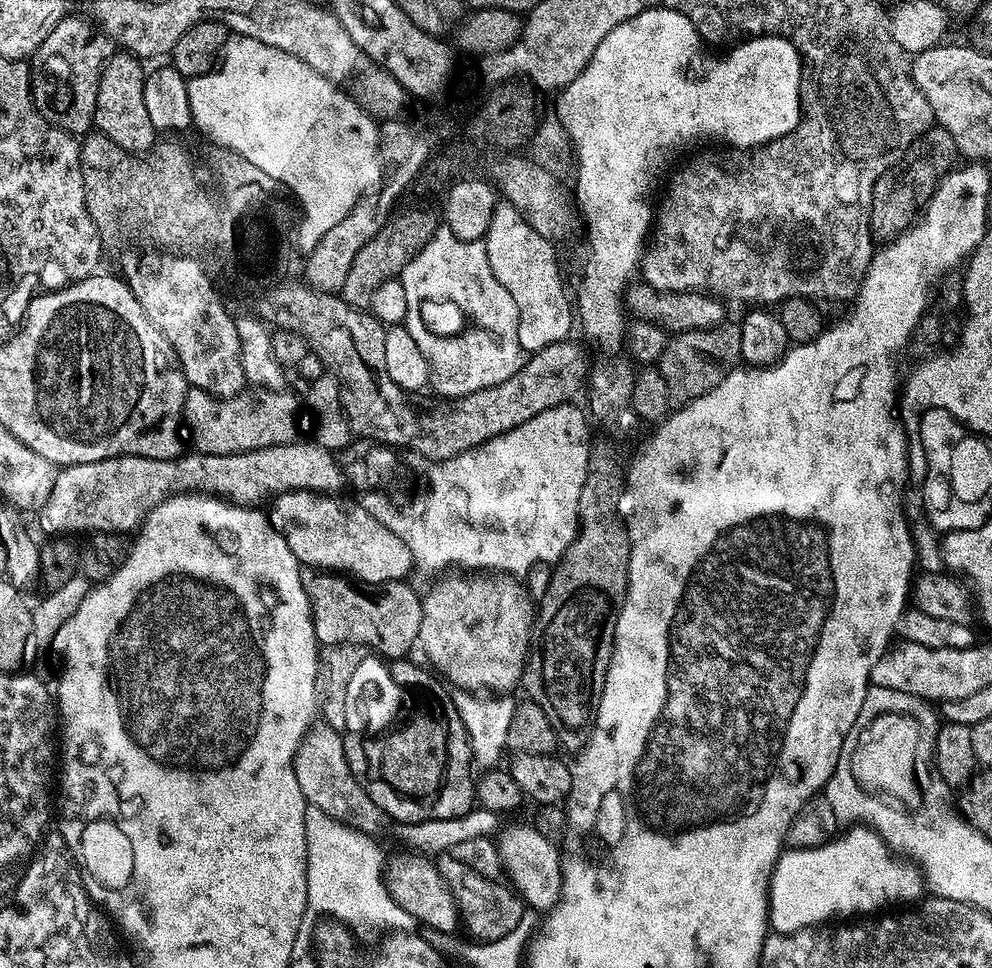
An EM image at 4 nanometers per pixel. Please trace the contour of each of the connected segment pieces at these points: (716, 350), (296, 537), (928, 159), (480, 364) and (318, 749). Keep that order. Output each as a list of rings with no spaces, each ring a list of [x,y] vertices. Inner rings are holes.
[[[728,322],[705,332],[677,332],[669,339],[668,346],[658,361],[658,371],[666,380],[671,399],[687,402],[714,390],[714,386],[718,386],[726,374],[735,370],[741,363],[741,350],[740,326],[736,322]]]
[[[282,492],[279,493],[271,501],[272,509],[266,512],[268,523],[271,531],[280,533],[280,537],[286,542],[286,546],[290,546],[290,550],[294,553],[297,560],[300,561],[301,565],[309,568],[323,568],[325,570],[331,570],[337,574],[347,574],[355,579],[364,580],[367,584],[385,584],[391,580],[404,580],[407,577],[407,572],[414,568],[414,561],[410,550],[406,546],[406,542],[402,542],[399,532],[392,532],[388,529],[385,524],[378,522],[378,518],[374,518],[368,511],[365,510],[359,503],[357,504],[343,504],[342,501],[336,500],[335,495],[332,494],[317,494],[314,492]]]
[[[933,126],[928,128],[906,150],[906,154],[874,186],[872,195],[872,234],[877,241],[887,242],[907,230],[919,217],[937,184],[952,171],[958,153],[950,130]]]
[[[441,226],[404,269],[408,276],[400,273],[398,279],[402,286],[408,284],[406,306],[412,304],[412,327],[407,330],[425,355],[431,372],[431,387],[436,387],[441,397],[465,396],[479,388],[501,384],[520,369],[522,349],[518,342],[518,306],[514,306],[510,290],[494,278],[483,239],[460,241],[449,228]]]
[[[332,726],[313,727],[309,731],[304,743],[301,745],[299,758],[297,759],[296,773],[298,774],[298,784],[302,786],[302,794],[311,807],[318,810],[326,810],[330,818],[334,818],[347,828],[354,828],[357,832],[364,833],[368,837],[375,837],[376,831],[386,823],[386,817],[380,811],[380,807],[370,798],[367,787],[358,777],[352,773],[352,764],[348,761],[348,752],[344,749],[344,740],[336,733],[337,729]]]

